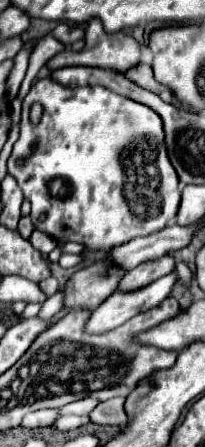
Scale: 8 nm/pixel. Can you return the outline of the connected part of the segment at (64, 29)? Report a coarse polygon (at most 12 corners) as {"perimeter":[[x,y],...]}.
{"perimeter":[[61,22],[51,34],[65,46],[85,38],[85,28]]}

